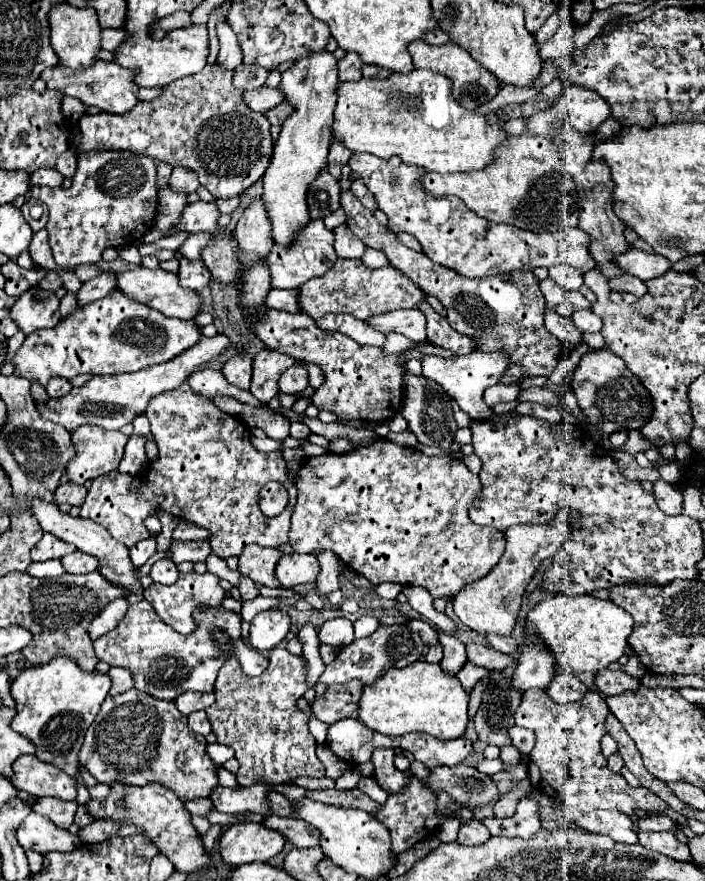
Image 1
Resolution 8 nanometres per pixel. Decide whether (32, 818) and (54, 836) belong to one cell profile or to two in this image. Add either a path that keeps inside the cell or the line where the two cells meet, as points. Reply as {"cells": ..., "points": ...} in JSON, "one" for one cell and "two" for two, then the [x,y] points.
{"cells":"one","points":[[44,829]]}

